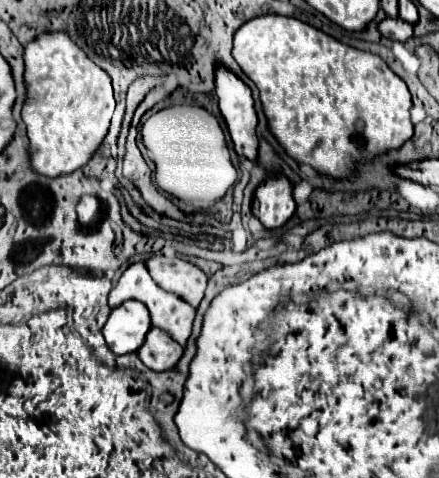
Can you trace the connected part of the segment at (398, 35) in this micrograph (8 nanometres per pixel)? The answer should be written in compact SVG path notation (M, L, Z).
M384 19L380 25L380 33L388 39L394 39L394 41L408 41L412 35L414 35L414 25L402 21L402 19Z

